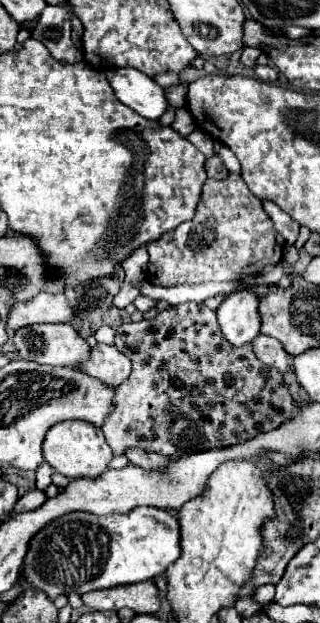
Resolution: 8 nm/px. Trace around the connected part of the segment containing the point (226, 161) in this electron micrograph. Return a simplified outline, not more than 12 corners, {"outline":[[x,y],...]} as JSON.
{"outline":[[214,140],[214,152],[230,172],[240,174],[238,158],[226,144]]}

